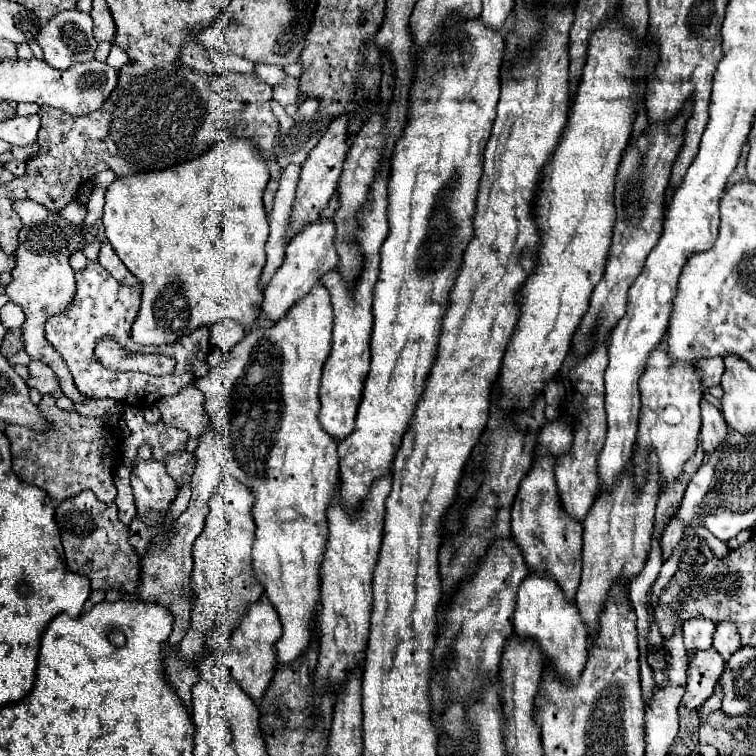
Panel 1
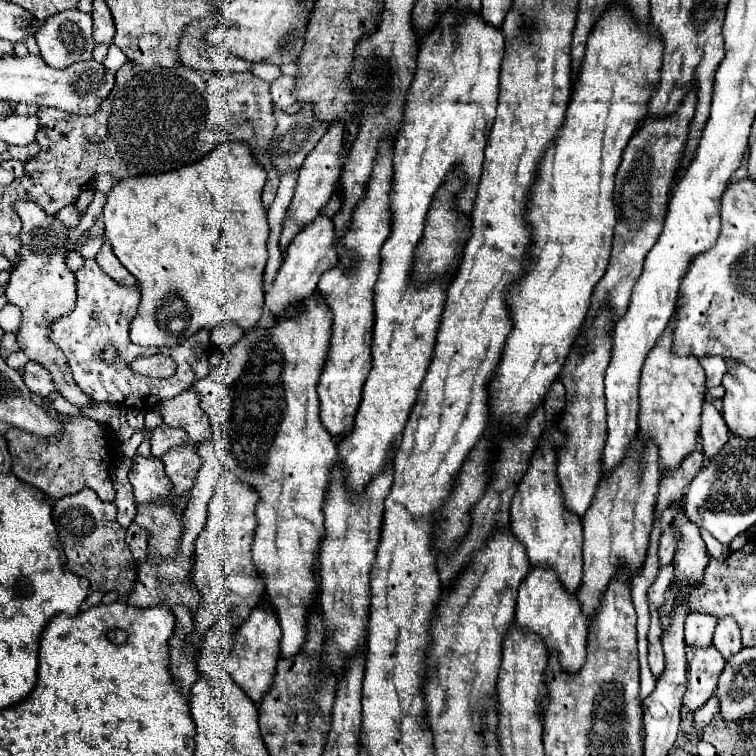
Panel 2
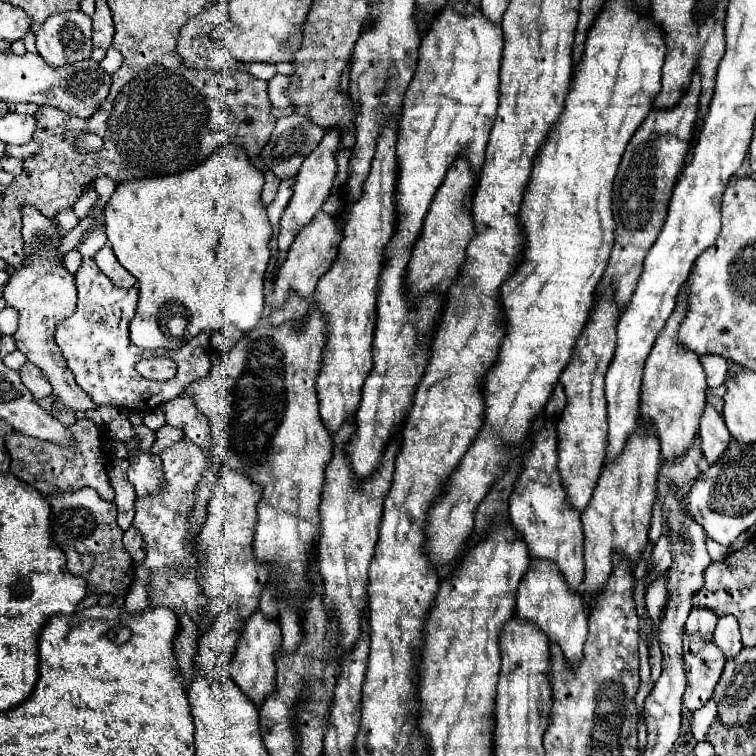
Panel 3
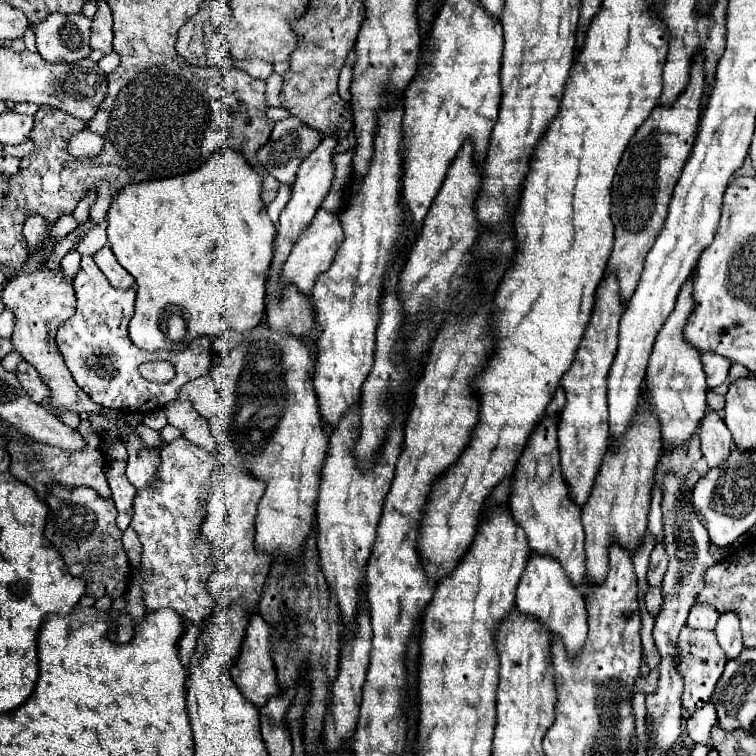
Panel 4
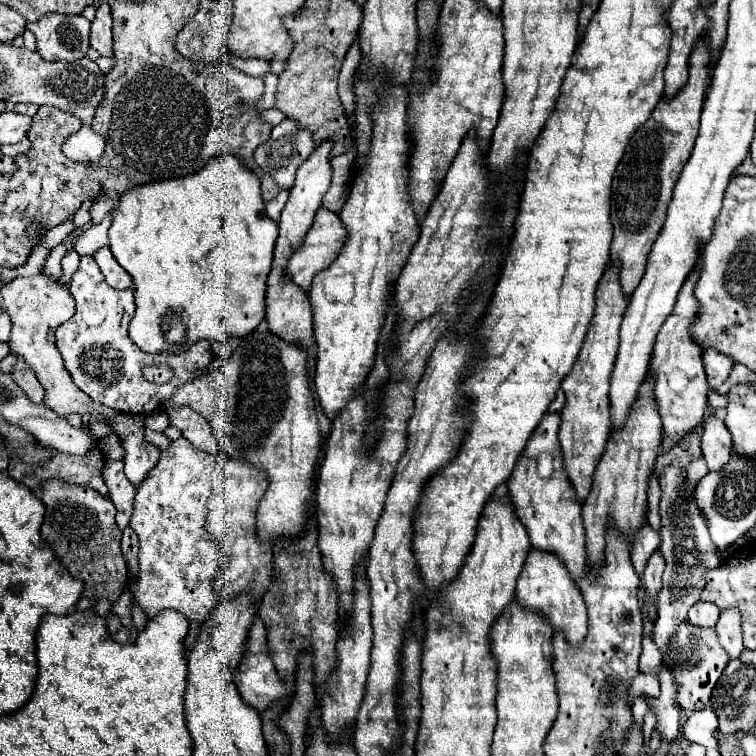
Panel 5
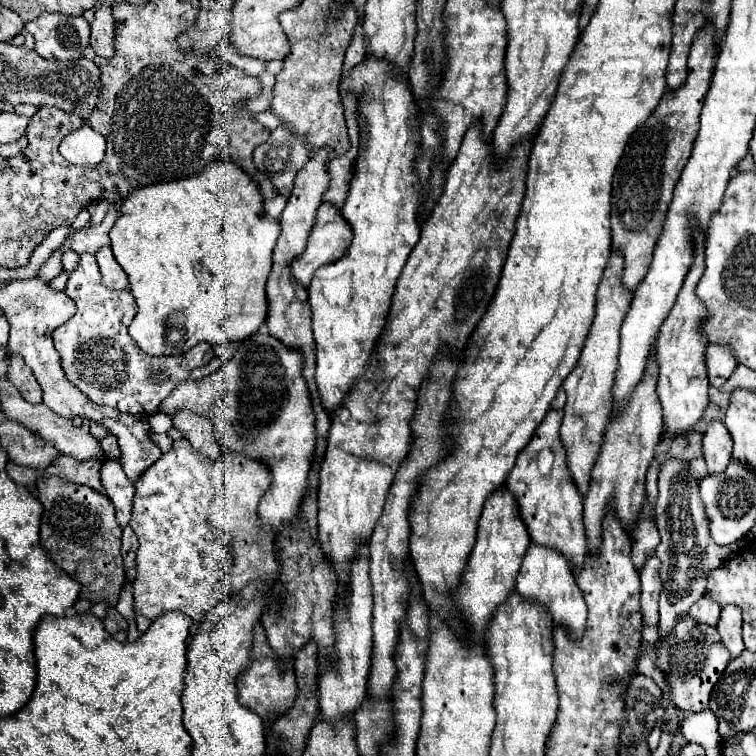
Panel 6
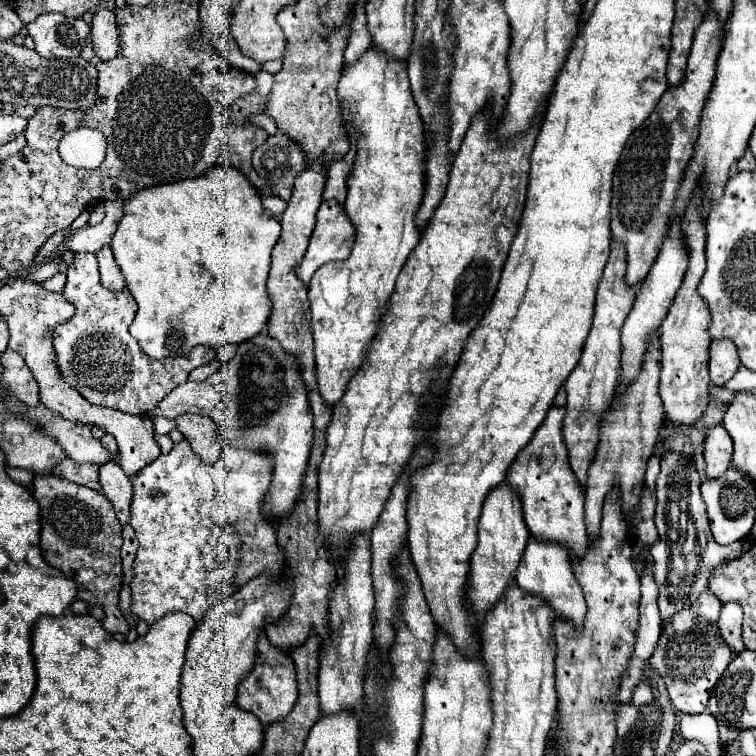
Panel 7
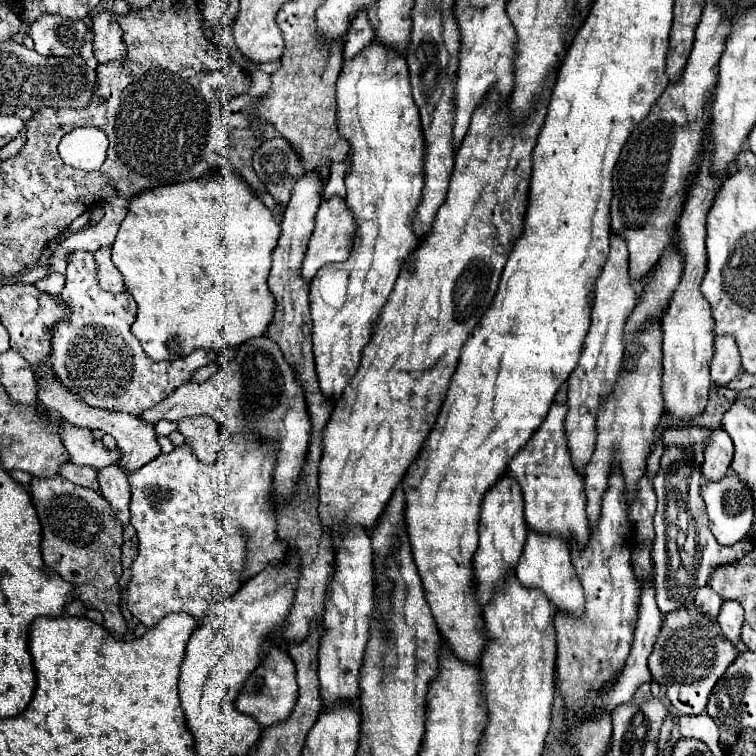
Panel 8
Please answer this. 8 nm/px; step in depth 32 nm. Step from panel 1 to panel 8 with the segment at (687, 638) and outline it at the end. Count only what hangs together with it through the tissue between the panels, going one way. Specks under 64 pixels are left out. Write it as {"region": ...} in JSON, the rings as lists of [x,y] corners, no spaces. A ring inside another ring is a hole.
{"region":[[[706,584],[696,592],[696,606],[700,606],[700,610],[710,618],[716,618],[722,606],[722,598],[710,588],[710,584]]]}

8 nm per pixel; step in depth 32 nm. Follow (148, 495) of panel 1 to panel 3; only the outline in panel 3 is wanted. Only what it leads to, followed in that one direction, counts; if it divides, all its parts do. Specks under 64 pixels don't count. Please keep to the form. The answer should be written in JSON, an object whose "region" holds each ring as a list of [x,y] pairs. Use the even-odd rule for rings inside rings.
{"region":[[[138,446],[130,452],[130,466],[128,466],[128,480],[136,488],[136,496],[148,494],[152,490],[160,490],[160,458],[152,452],[142,452]]]}

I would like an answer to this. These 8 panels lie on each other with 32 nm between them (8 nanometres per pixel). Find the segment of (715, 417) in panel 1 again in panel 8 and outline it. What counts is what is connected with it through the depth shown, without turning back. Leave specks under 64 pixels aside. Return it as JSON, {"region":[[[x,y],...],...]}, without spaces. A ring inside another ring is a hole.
{"region":[[[722,428],[712,430],[710,444],[704,450],[704,462],[702,462],[704,480],[718,482],[720,478],[724,478],[726,470],[732,464],[732,456],[734,456],[734,446],[728,434]]]}

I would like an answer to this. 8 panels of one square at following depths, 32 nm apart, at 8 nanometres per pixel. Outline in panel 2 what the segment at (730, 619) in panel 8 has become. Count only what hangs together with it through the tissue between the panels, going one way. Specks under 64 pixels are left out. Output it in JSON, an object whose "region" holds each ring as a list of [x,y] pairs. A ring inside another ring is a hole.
{"region":[[[732,616],[718,620],[716,632],[714,632],[714,646],[720,650],[720,654],[726,660],[732,658],[742,648],[740,628],[738,628],[738,624],[736,624],[736,620]]]}

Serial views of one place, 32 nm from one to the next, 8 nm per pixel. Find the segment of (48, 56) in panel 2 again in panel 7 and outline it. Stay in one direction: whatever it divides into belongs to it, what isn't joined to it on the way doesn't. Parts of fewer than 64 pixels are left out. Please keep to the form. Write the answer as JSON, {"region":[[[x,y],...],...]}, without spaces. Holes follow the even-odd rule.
{"region":[[[40,14],[28,24],[28,34],[36,44],[36,52],[44,58],[80,56],[86,46],[90,26],[82,18],[64,18],[62,14]]]}

